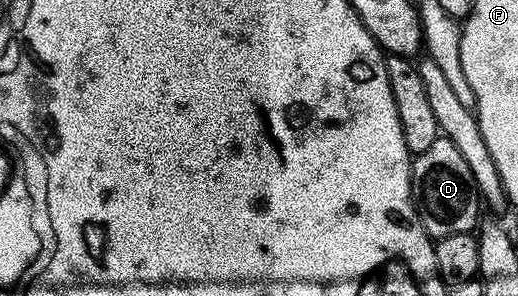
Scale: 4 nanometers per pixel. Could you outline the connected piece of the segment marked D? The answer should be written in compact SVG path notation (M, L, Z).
M443 136L436 138L426 152L412 158L412 200L425 232L433 239L454 232L475 231L482 218L482 199L474 184L470 164L462 160L462 152Z

